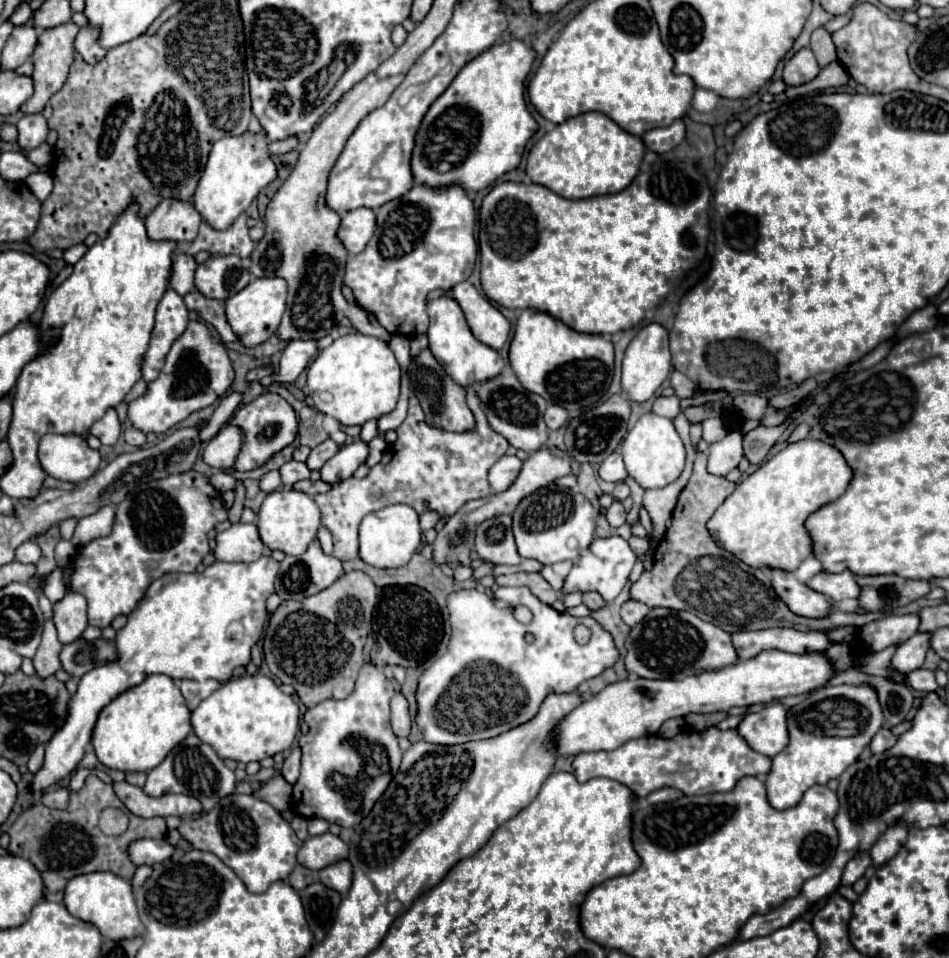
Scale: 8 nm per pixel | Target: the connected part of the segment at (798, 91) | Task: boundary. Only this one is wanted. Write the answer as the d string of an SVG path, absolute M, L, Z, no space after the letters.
M833 61L829 63L827 67L821 69L821 73L809 81L807 85L801 85L801 87L789 87L787 93L795 93L795 95L803 95L803 93L809 93L809 91L817 91L817 89L827 89L827 87L841 87L849 81L849 73L845 71L845 67L839 63L839 61Z

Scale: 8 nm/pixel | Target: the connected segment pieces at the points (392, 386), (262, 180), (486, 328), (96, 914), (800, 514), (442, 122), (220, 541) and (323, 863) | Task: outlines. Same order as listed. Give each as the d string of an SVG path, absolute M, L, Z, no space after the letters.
M351 333L335 339L327 349L317 353L307 371L307 391L317 411L335 417L343 425L363 425L371 419L379 419L391 413L399 399L401 367L389 349L389 345L377 337L367 337L361 333Z
M245 133L241 137L221 139L213 145L207 167L193 195L193 207L207 225L213 225L213 229L227 229L275 177L277 169L269 159L267 141L263 141L261 135Z
M469 281L455 285L449 291L449 297L453 297L459 303L473 335L481 343L497 351L505 345L505 341L509 339L509 321Z
M89 873L89 875L73 877L65 887L63 903L73 917L93 923L105 939L113 939L113 941L133 939L137 935L143 935L145 931L137 915L135 899L131 893L131 883L113 873Z
M807 437L799 443L787 445L775 457L761 463L755 473L747 475L735 487L735 491L723 501L723 505L715 511L715 515L709 519L707 529L719 547L733 553L737 559L741 559L745 565L749 565L753 569L765 567L765 569L795 571L811 555L811 537L807 535L807 531L803 527L805 519L819 507L841 497L843 491L847 489L851 477L853 477L853 473L851 473L849 465L845 463L843 455L835 447Z
M523 41L499 43L469 61L453 79L453 83L439 95L423 117L415 135L415 149L411 155L413 183L429 185L431 189L443 189L449 185L461 185L467 193L479 191L495 183L497 177L515 169L521 163L527 141L537 131L537 123L525 105L525 79L531 71L533 49Z
M233 523L227 531L217 533L215 541L217 561L257 561L265 547L255 523Z
M333 833L305 839L297 853L297 861L311 871L319 871L341 859L347 859L347 845Z

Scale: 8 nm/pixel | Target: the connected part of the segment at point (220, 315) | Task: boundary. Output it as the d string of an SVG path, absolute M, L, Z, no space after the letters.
M199 291L187 293L187 295L183 297L183 301L185 301L185 305L187 305L189 311L195 311L195 313L199 315L201 321L213 325L213 327L219 331L223 343L231 343L231 341L237 339L235 333L229 329L229 325L227 325L227 321L225 321L225 311L223 311L223 305L221 305L219 301L209 299L209 297L201 295Z

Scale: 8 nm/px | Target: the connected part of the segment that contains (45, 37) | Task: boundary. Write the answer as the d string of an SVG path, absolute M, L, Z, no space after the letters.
M63 23L63 25L57 25L57 27L51 27L51 29L45 29L39 37L37 37L37 47L31 55L33 59L33 95L25 101L25 105L21 105L21 111L23 113L41 113L45 103L49 101L49 97L53 93L57 93L63 83L67 81L67 73L69 73L69 67L71 63L75 61L75 49L73 49L73 41L75 41L75 35L77 35L79 27L75 23Z

